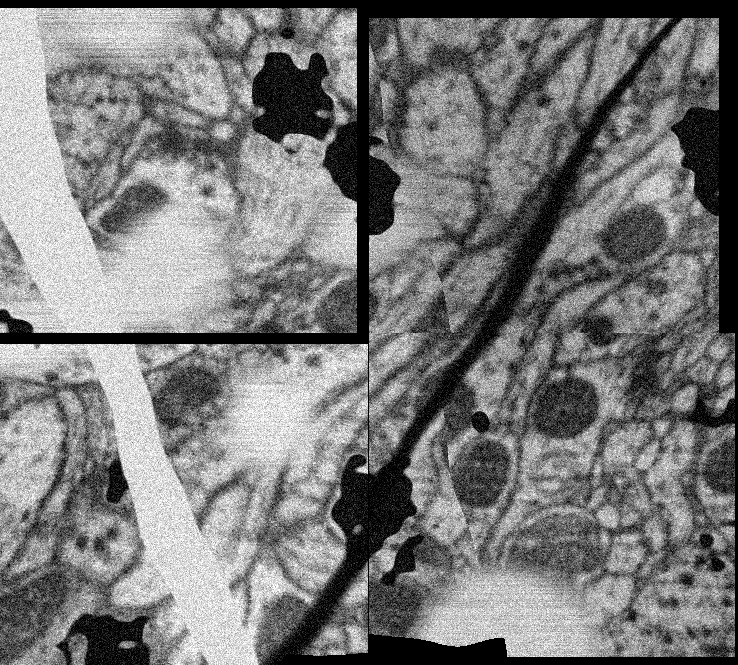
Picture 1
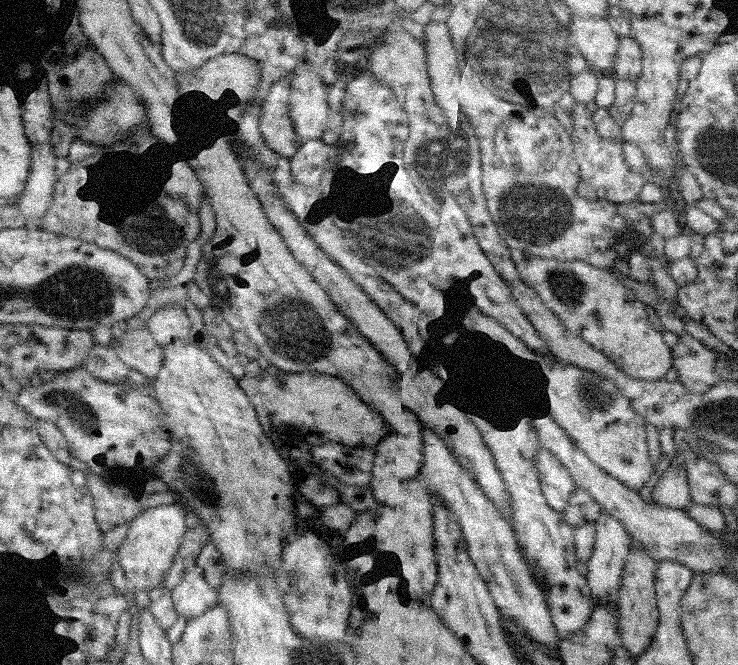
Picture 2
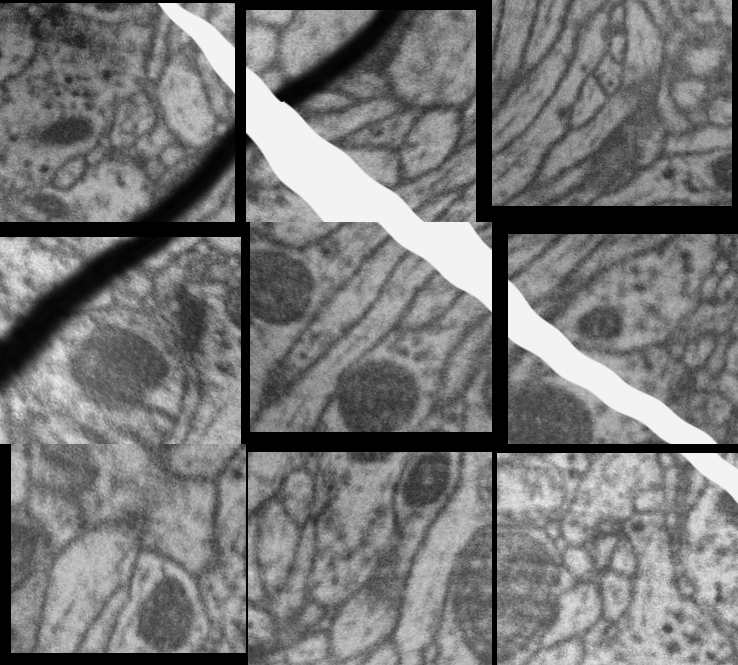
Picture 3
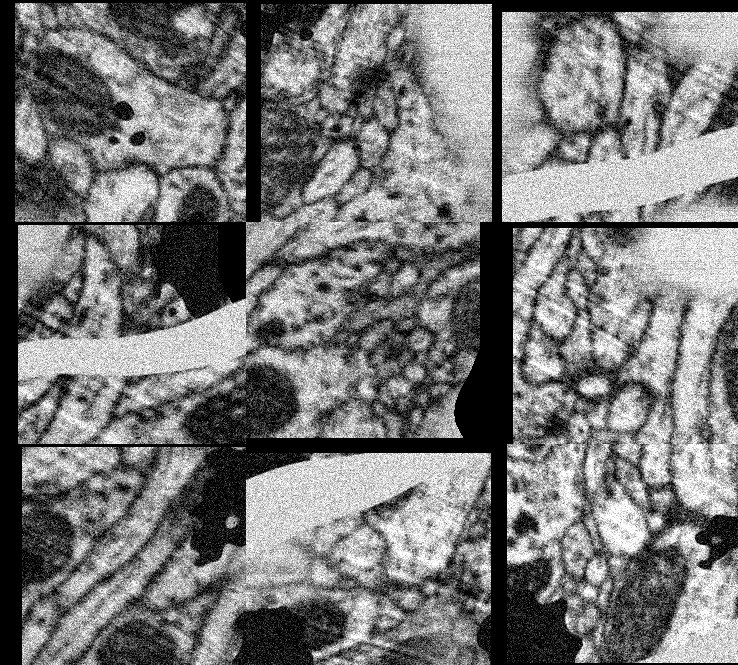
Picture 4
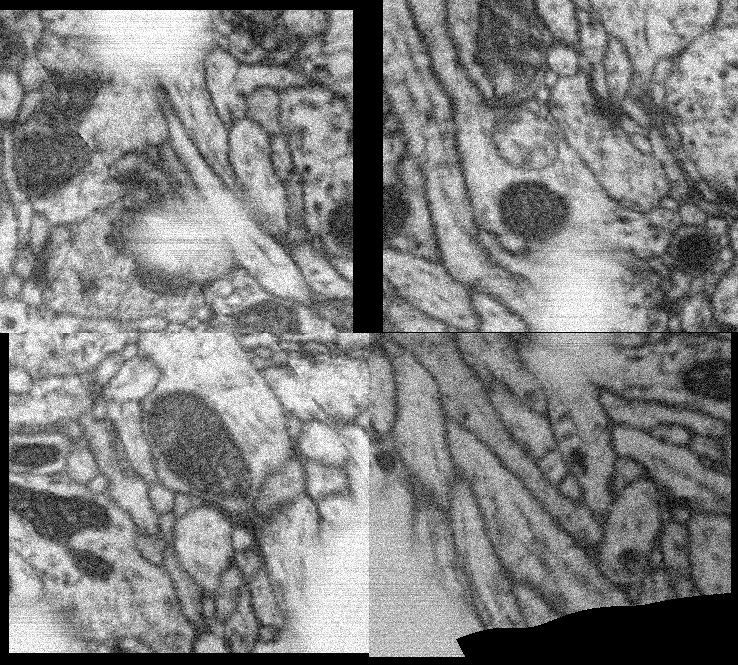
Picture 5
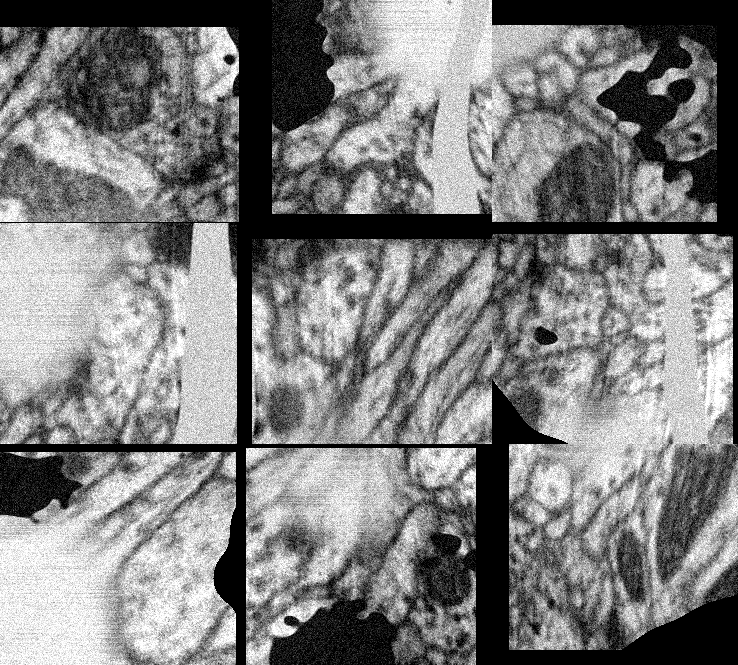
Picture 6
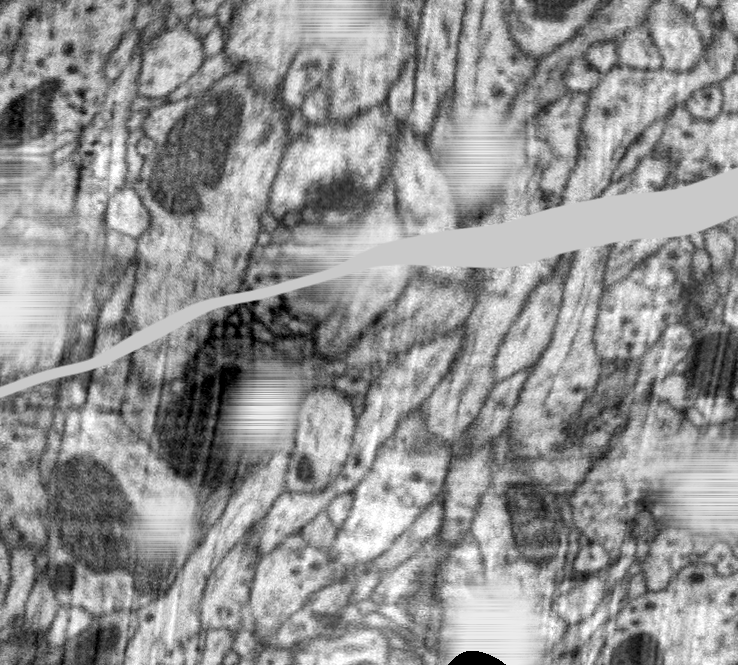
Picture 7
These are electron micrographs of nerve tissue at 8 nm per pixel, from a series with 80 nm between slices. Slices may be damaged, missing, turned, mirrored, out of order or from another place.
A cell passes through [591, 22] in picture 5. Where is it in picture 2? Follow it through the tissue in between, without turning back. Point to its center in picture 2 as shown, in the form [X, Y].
[627, 62]

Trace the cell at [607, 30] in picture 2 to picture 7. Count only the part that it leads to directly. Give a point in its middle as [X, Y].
[574, 601]

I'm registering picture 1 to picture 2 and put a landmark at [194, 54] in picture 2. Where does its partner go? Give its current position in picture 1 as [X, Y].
[277, 587]

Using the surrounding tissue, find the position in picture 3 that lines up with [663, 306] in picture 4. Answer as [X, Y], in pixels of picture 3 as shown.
[399, 525]

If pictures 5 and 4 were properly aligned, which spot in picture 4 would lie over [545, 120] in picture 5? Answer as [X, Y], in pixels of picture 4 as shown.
[313, 79]

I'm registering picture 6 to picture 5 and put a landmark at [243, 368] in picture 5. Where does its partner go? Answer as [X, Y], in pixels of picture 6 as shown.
[493, 168]

